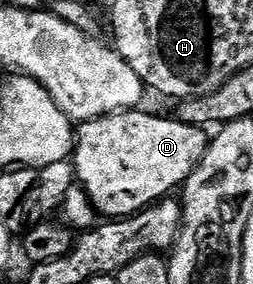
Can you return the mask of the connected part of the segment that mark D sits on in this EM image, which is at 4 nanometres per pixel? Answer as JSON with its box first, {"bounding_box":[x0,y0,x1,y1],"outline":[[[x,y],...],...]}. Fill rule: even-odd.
{"bounding_box":[73,111,209,219],"outline":[[[124,111],[111,113],[108,117],[98,117],[82,122],[77,129],[77,140],[73,150],[75,173],[78,184],[89,195],[96,214],[107,219],[134,217],[144,209],[164,200],[180,188],[199,166],[209,144],[209,137],[200,126],[187,125],[178,119],[154,117],[144,111]]]}

